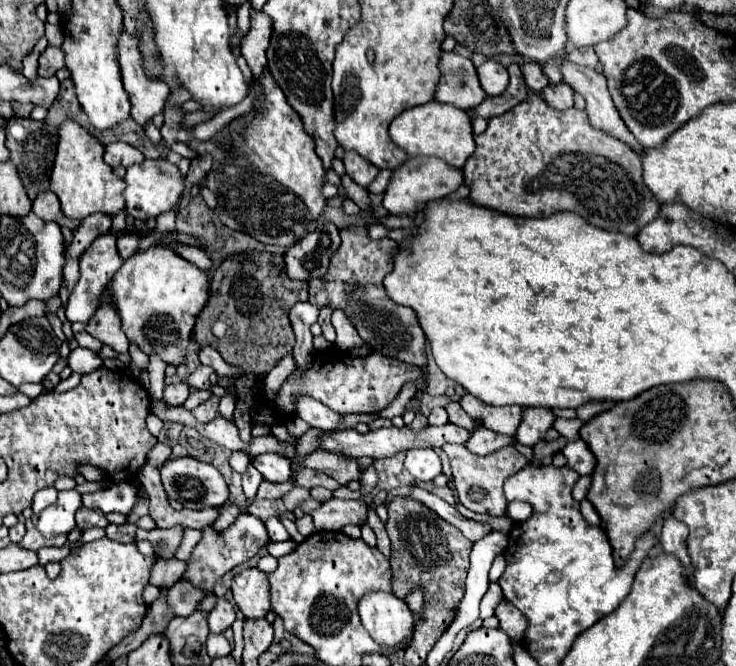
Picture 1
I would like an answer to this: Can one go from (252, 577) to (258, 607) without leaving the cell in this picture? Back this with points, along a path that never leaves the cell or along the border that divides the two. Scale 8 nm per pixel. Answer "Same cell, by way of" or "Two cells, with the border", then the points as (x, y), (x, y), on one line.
Same cell, by way of (256, 599)

